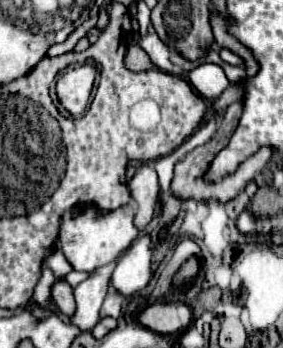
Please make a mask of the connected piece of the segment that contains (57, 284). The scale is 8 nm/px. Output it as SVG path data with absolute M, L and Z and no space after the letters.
M56 279L52 283L50 295L52 295L52 301L56 303L56 307L62 311L62 315L70 317L74 313L76 305L74 305L74 297L72 297L72 287L64 279Z

